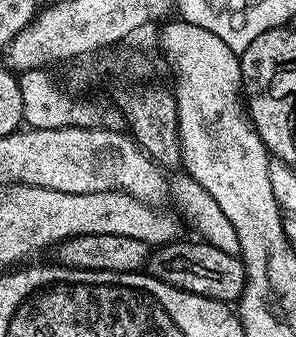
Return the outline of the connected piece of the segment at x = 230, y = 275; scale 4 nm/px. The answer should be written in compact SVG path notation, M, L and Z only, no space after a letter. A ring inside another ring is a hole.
M182 240L156 247L147 261L146 275L157 278L177 290L185 290L189 294L224 302L238 301L244 286L247 285L243 262L238 255L225 254L206 242L190 244L189 241Z

